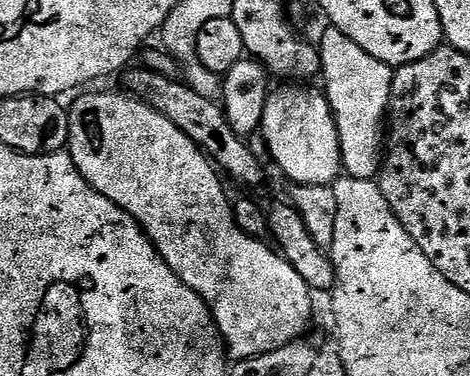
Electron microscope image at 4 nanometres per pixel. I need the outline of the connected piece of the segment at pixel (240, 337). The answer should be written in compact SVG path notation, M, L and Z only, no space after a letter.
M106 90L103 94L86 94L83 98L76 99L74 106L69 107L70 144L68 153L76 164L80 176L84 176L84 180L88 180L88 184L92 184L92 188L96 188L96 192L100 192L100 196L108 196L108 200L112 200L112 204L124 208L124 212L128 212L128 216L132 216L140 224L143 232L150 237L150 243L158 249L160 256L168 264L168 268L172 268L172 272L176 272L176 276L180 276L180 280L184 280L184 284L188 288L192 288L192 292L196 292L205 300L206 306L213 314L214 322L218 326L218 334L231 359L257 358L258 355L267 354L276 348L284 348L284 344L299 341L305 335L302 333L310 326L310 317L314 314L315 298L310 286L304 284L300 272L296 272L296 268L292 268L292 264L288 264L288 260L282 257L273 245L265 246L267 243L263 239L248 236L238 227L238 219L234 217L232 198L226 195L226 190L222 187L223 179L214 163L207 158L206 153L187 134L180 132L180 128L176 128L176 124L172 124L172 120L168 120L168 116L156 112L156 108L152 108L146 102L141 102L140 99L129 93L121 93L113 94L112 91Z

